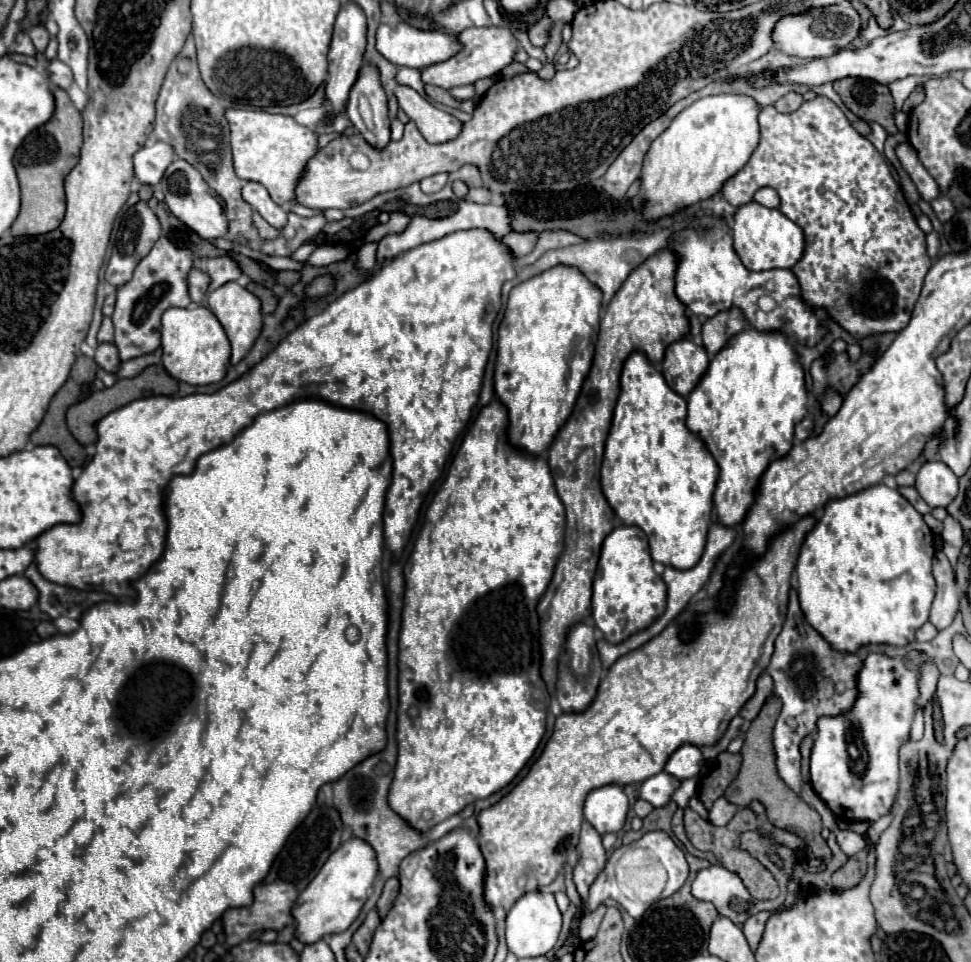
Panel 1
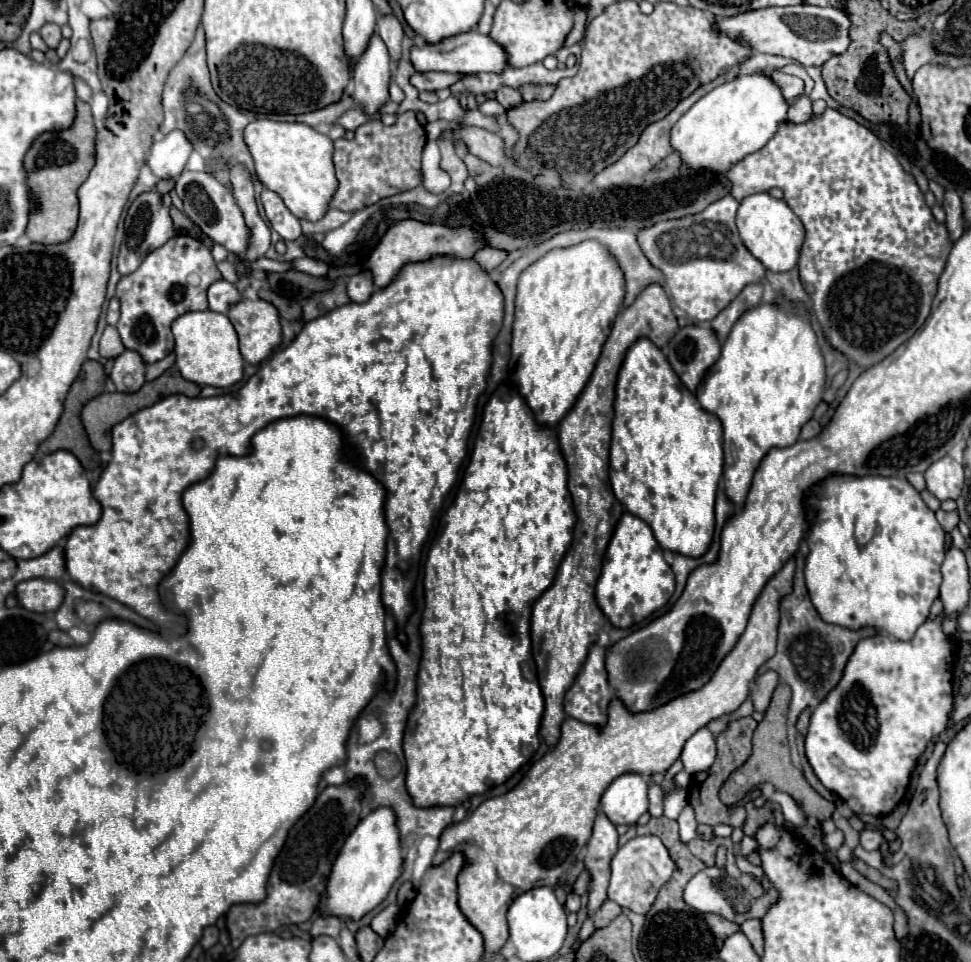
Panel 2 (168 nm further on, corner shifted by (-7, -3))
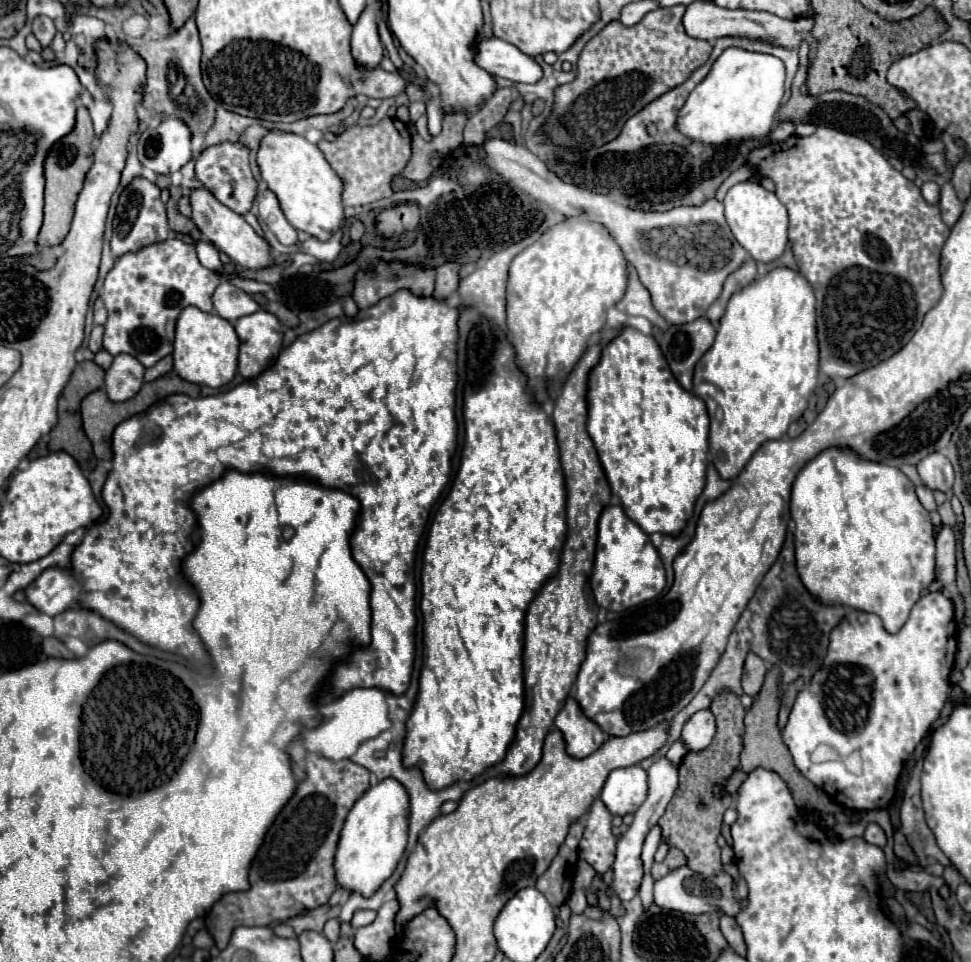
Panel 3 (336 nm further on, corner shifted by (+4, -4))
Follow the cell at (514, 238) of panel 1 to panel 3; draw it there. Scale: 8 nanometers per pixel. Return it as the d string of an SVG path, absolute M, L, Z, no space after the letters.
M447 261L447 263L439 265L437 267L437 281L435 281L433 297L449 299L459 287L459 281L461 281L459 271L461 271L461 265L455 263L455 261Z

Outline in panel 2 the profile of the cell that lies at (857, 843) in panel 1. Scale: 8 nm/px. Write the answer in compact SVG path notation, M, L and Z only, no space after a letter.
M866 828L866 830L860 832L860 844L866 850L878 850L882 846L882 842L884 842L882 834L878 830L874 830L874 828Z

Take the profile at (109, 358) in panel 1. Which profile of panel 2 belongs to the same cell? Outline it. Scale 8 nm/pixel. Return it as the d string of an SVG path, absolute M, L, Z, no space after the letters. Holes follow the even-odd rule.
M126 350L122 352L116 360L114 360L114 368L110 372L110 378L112 382L116 384L116 390L118 392L126 392L126 394L132 394L132 392L138 392L142 388L142 384L146 382L144 378L144 370L146 370L146 364L144 360L140 358L140 354L136 354L134 350ZM126 374L132 374L134 376L134 384L132 386L126 386L124 384L124 376Z

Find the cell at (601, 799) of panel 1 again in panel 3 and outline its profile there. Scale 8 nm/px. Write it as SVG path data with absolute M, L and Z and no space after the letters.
M639 765L615 769L609 773L599 799L611 815L635 813L647 797L647 773Z

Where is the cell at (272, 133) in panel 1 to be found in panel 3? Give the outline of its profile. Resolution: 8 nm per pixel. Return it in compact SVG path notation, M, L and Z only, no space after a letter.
M269 131L259 145L257 165L261 179L277 195L279 205L287 221L321 241L329 239L331 233L343 221L343 203L341 203L341 179L329 167L315 143L309 143L303 135Z

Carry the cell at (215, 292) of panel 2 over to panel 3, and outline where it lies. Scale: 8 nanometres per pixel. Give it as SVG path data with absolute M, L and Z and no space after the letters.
M223 281L215 289L211 301L213 301L215 313L221 315L227 321L235 321L241 315L249 315L249 313L253 313L253 311L259 309L259 305L253 301L251 295L247 295L239 287L231 285L229 281Z

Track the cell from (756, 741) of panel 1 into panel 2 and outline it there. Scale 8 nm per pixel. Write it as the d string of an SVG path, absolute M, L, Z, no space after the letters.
M778 684L776 690L774 690L774 696L772 696L772 702L768 706L768 710L764 712L764 718L762 722L758 724L758 728L754 730L754 750L752 750L752 756L748 758L748 762L744 762L744 766L740 766L740 770L736 770L726 782L724 786L720 788L720 800L726 804L726 806L734 806L738 804L746 792L756 786L756 784L762 784L762 782L772 782L776 786L776 790L782 790L782 792L788 792L798 804L800 808L808 814L808 818L814 818L814 820L828 820L832 818L830 816L830 806L832 806L832 812L834 812L834 804L824 800L804 778L804 774L792 764L790 760L790 748L788 748L788 734L786 734L786 716L788 716L788 706L790 706L790 696L792 696L792 690L788 690L788 686L784 684Z

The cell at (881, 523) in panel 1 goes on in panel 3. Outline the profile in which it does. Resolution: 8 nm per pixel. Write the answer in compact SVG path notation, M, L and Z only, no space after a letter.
M827 449L797 475L791 491L795 521L797 573L807 591L823 605L843 605L881 617L887 633L897 633L921 591L935 579L935 533L929 513L915 495L915 485L895 467L865 463L849 449Z

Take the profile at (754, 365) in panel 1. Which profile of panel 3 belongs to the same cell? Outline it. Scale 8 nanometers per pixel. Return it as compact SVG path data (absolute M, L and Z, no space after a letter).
M785 267L773 269L729 299L727 311L719 321L715 343L699 359L693 379L693 393L705 401L709 411L709 453L721 479L735 479L765 441L785 437L789 423L801 419L807 409L807 401L817 387L817 373L819 347L813 289L801 273Z

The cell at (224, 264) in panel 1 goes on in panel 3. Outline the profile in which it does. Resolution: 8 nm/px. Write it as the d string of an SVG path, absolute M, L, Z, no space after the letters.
M221 143L205 149L195 161L195 173L203 187L209 189L223 205L227 205L235 213L245 215L251 209L253 199L257 195L257 181L253 179L253 173L249 169L249 149L245 145Z

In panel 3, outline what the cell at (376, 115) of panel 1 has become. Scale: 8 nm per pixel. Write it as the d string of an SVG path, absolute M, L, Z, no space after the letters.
M371 3L361 13L359 21L353 25L351 55L359 67L375 69L383 59L383 45L377 33L377 11L379 3Z

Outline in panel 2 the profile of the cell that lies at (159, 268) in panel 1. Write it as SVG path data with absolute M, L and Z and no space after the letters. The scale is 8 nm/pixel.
M178 234L164 246L152 250L144 262L128 276L122 276L116 284L116 296L122 306L118 332L124 348L136 350L152 364L166 358L174 350L172 322L192 310L208 310L206 290L212 282L218 282L222 274L210 250L196 238Z

